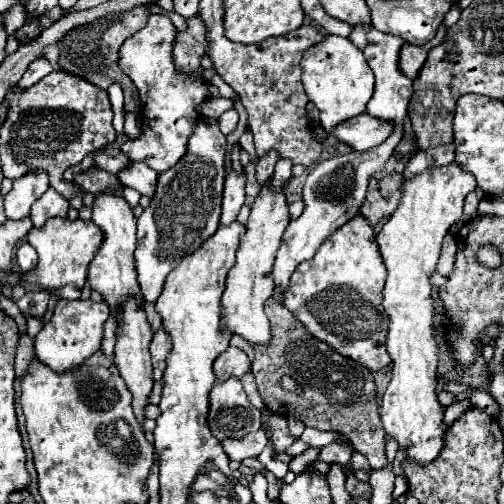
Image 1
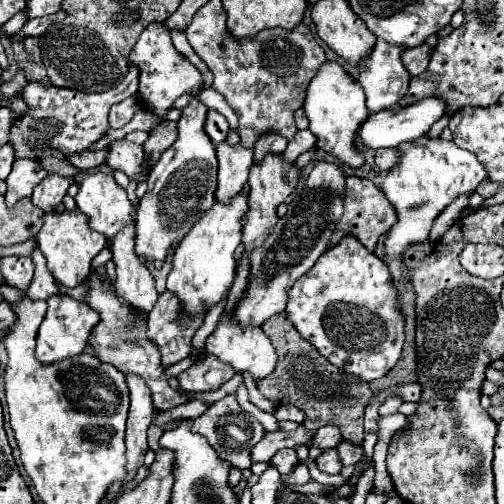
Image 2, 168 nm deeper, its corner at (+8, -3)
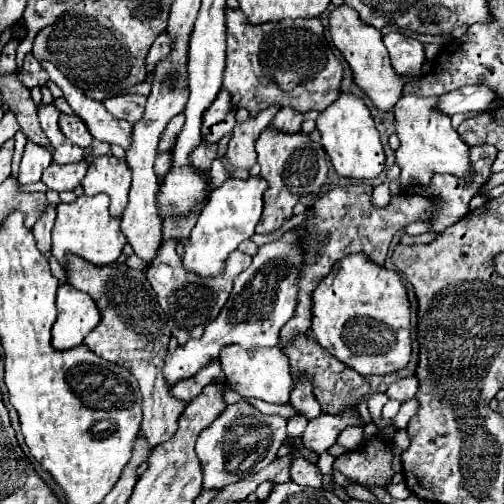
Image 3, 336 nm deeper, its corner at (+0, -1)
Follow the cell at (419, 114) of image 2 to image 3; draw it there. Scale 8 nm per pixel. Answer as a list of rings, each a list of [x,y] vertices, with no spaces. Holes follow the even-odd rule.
[[[464,86],[460,90],[454,90],[450,94],[440,96],[440,110],[448,116],[460,114],[460,112],[486,112],[492,108],[494,102],[498,102],[496,94],[488,90],[488,86]]]

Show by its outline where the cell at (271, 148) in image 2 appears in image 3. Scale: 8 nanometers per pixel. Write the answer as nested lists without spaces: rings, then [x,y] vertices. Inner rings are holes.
[[[282,108],[276,114],[276,118],[272,120],[272,126],[276,126],[282,132],[294,134],[294,132],[300,132],[300,128],[302,128],[302,116],[304,114],[296,114],[296,110],[292,110],[292,108]]]

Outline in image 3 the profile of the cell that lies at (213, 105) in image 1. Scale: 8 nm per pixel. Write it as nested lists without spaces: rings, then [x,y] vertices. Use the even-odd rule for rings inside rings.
[[[91,147],[84,149],[84,158],[76,164],[66,164],[66,166],[60,166],[60,164],[54,164],[54,166],[48,166],[42,174],[42,182],[50,188],[50,190],[56,190],[56,192],[62,192],[62,190],[74,190],[80,180],[84,178],[86,170],[88,170],[88,162],[86,162],[86,156],[91,152]]]

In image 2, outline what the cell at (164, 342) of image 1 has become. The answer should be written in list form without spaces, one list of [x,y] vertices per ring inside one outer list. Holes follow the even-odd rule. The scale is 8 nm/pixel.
[[[170,292],[162,294],[148,314],[148,340],[152,340],[160,354],[162,366],[168,368],[190,356],[190,340],[202,326],[202,318],[196,316],[190,322],[180,318],[180,302]]]

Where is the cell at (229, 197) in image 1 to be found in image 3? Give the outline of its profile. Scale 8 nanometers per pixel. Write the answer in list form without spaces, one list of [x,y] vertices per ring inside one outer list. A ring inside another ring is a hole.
[[[268,106],[268,110],[260,110],[256,118],[248,118],[246,122],[238,122],[232,132],[232,140],[228,144],[228,162],[232,168],[252,168],[256,162],[256,150],[254,142],[258,134],[268,126],[268,122],[276,116],[280,108],[278,106]]]

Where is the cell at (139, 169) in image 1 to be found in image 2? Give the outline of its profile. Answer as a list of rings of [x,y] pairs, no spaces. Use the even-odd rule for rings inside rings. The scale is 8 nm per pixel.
[[[116,140],[110,146],[110,154],[106,158],[106,164],[112,170],[124,172],[130,180],[144,182],[146,180],[146,170],[144,170],[144,152],[142,146],[126,142],[126,140]]]

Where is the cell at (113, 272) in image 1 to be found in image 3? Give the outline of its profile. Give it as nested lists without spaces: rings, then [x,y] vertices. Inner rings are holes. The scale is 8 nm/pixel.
[[[98,156],[98,158],[94,158],[90,162],[88,172],[86,172],[86,176],[82,178],[80,184],[82,184],[82,188],[84,188],[84,192],[88,196],[94,196],[94,194],[100,194],[100,192],[108,194],[110,196],[110,212],[112,212],[112,216],[120,216],[124,212],[126,204],[128,204],[130,176],[132,176],[132,172],[128,170],[126,160],[120,160],[116,156]]]

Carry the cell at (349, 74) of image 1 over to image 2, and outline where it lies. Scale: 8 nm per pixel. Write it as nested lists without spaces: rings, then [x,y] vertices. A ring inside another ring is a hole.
[[[326,60],[318,70],[316,76],[310,80],[306,90],[306,102],[304,112],[310,120],[310,132],[316,136],[318,148],[332,152],[342,162],[350,164],[352,168],[358,168],[364,162],[364,156],[354,150],[356,142],[356,130],[358,126],[368,118],[368,108],[364,106],[364,88],[360,82],[356,82],[338,62]]]

